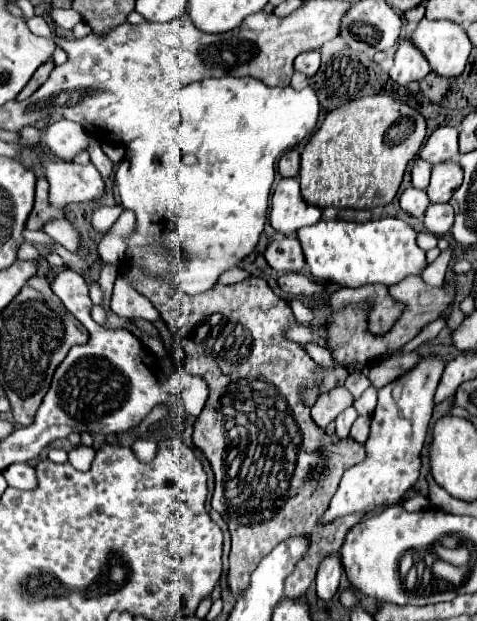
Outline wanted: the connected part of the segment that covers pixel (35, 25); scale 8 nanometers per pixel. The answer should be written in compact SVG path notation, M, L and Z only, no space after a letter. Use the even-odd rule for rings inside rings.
M31 17L31 19L25 19L27 21L27 27L33 31L33 33L37 33L37 35L43 35L43 37L53 37L53 33L51 33L51 29L49 29L49 25L45 23L45 19L43 17Z

